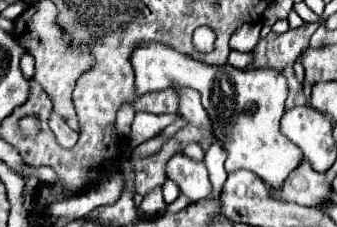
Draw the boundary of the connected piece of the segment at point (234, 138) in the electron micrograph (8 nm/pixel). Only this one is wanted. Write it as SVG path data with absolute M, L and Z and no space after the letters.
M157 42L137 46L131 56L131 64L135 70L135 86L139 94L145 94L149 90L163 90L171 86L171 82L175 82L177 86L199 90L203 108L213 122L213 134L229 152L225 162L227 172L245 168L255 172L269 186L279 188L289 172L301 162L301 150L291 144L291 140L279 130L279 120L285 112L287 80L277 70L239 70L231 64L209 66Z

